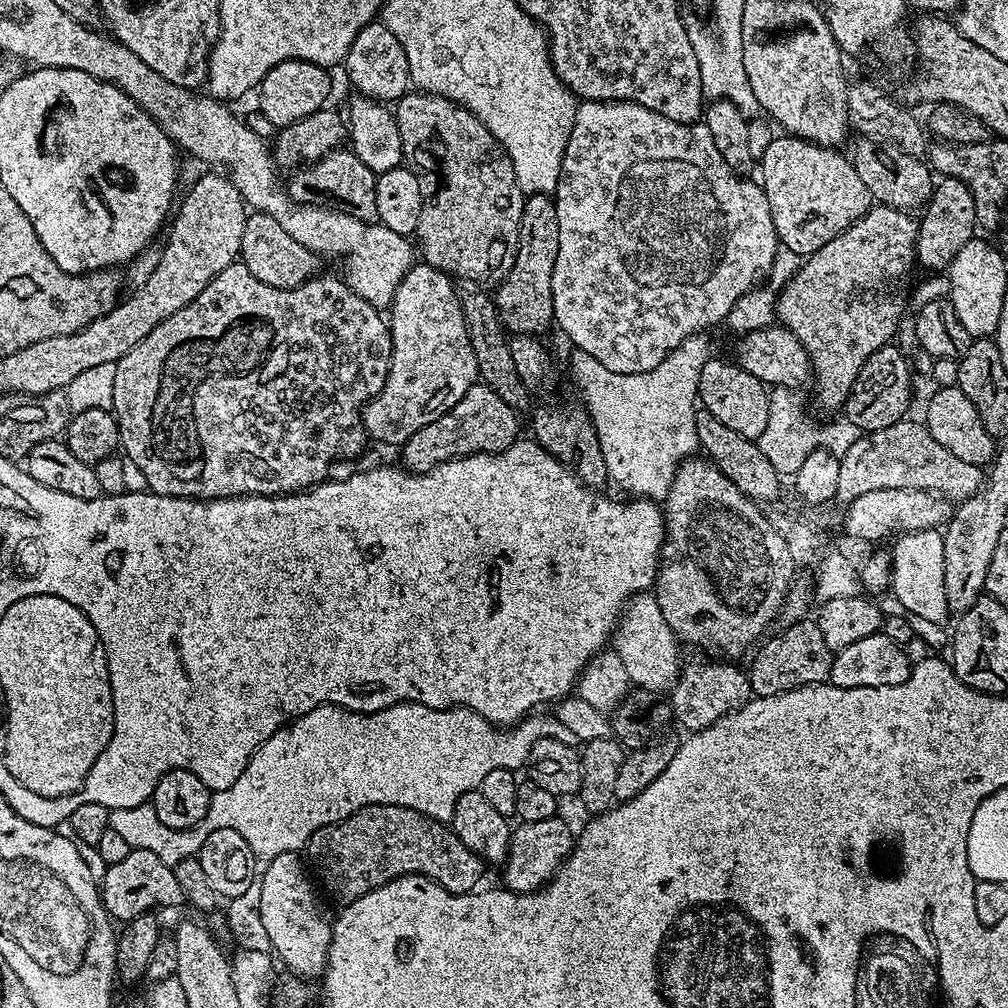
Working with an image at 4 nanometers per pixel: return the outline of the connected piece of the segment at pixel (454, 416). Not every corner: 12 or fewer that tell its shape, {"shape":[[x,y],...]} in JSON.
{"shape":[[474,383],[442,418],[402,445],[403,467],[516,443],[517,409]]}

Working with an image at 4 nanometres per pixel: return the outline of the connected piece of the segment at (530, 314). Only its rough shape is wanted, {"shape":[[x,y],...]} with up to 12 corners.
{"shape":[[522,206],[514,266],[494,292],[509,333],[554,324],[558,210]]}

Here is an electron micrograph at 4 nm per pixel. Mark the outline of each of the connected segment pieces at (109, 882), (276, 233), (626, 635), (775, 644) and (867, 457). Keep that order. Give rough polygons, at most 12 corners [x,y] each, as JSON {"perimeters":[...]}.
{"perimeters":[[[134,848],[103,869],[100,899],[127,922],[185,903],[171,864]],[[265,212],[245,215],[239,259],[258,282],[296,288],[316,253]],[[647,591],[631,597],[614,629],[629,681],[667,693],[681,645]],[[815,619],[781,627],[751,653],[756,696],[825,683],[834,653]],[[912,419],[863,433],[835,499],[913,488],[953,502],[986,480]]]}

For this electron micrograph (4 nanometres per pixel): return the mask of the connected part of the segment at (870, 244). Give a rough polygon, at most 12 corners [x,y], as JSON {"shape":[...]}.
{"shape":[[876,204],[801,263],[776,320],[843,409],[893,339],[918,220]]}

